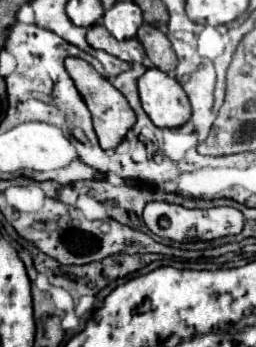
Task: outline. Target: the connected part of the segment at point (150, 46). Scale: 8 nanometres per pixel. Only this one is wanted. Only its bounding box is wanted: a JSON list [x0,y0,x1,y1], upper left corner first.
[136,23,178,73]

